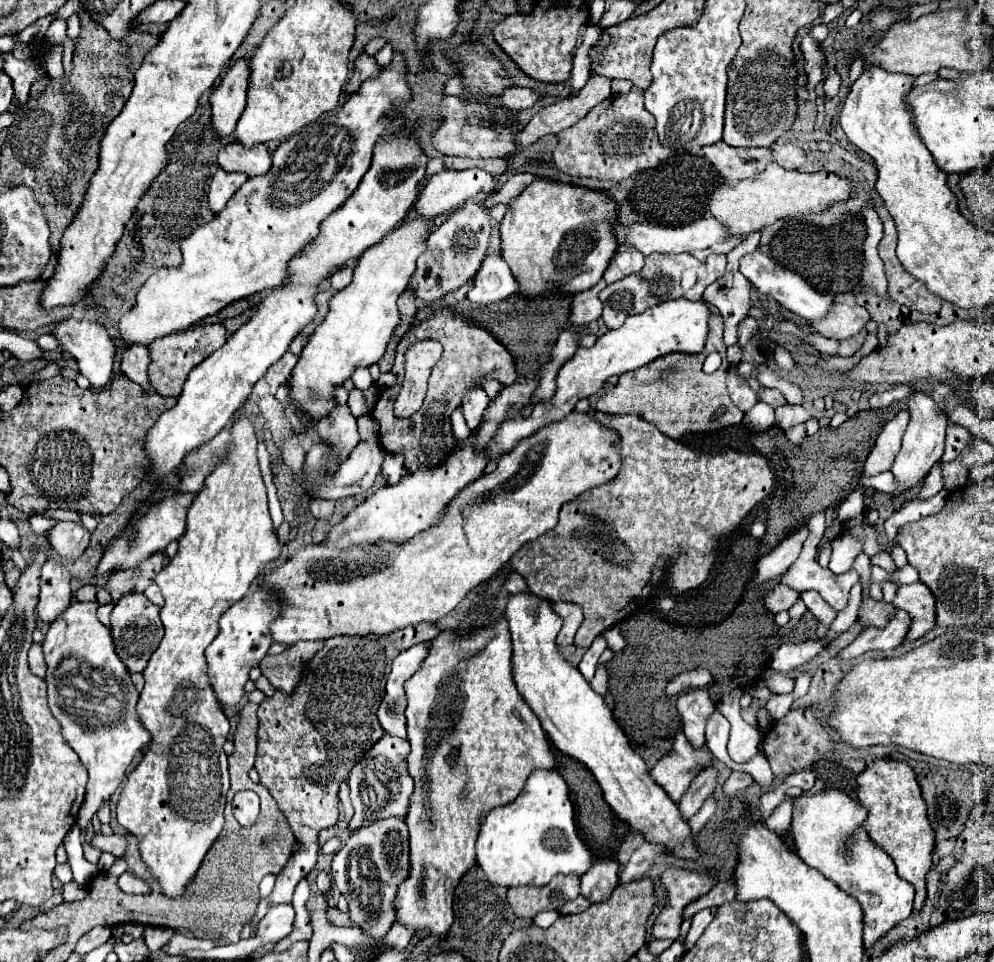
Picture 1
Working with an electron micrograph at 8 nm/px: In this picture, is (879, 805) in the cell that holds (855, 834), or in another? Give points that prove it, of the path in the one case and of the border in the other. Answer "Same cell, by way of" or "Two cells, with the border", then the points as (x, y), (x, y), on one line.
Two cells, with the border (856, 798), (868, 809), (868, 817), (866, 821), (863, 821), (863, 827), (866, 829), (868, 836), (892, 857), (898, 876), (912, 884), (914, 888)

